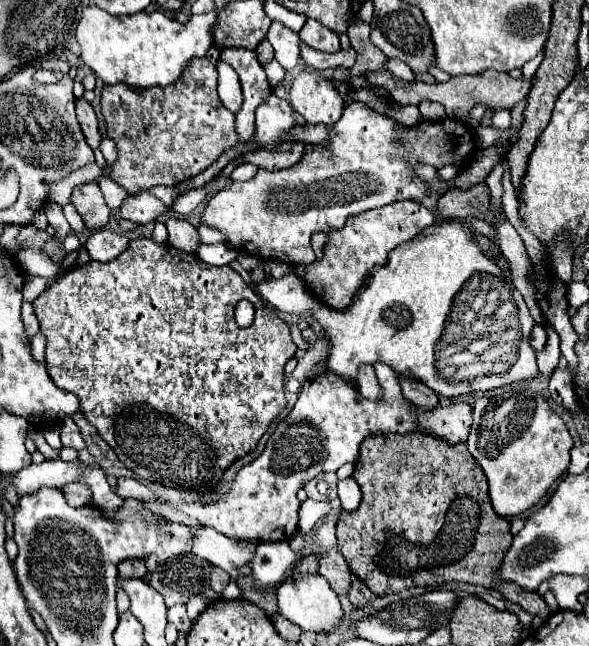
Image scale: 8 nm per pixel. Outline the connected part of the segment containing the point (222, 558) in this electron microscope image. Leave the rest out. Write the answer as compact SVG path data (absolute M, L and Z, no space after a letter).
M169 522L167 526L175 536L193 536L193 554L209 560L213 566L223 568L233 578L239 576L239 568L251 560L251 552L257 548L255 544L239 544L237 540L227 540L227 536L213 528L191 528L177 522Z

